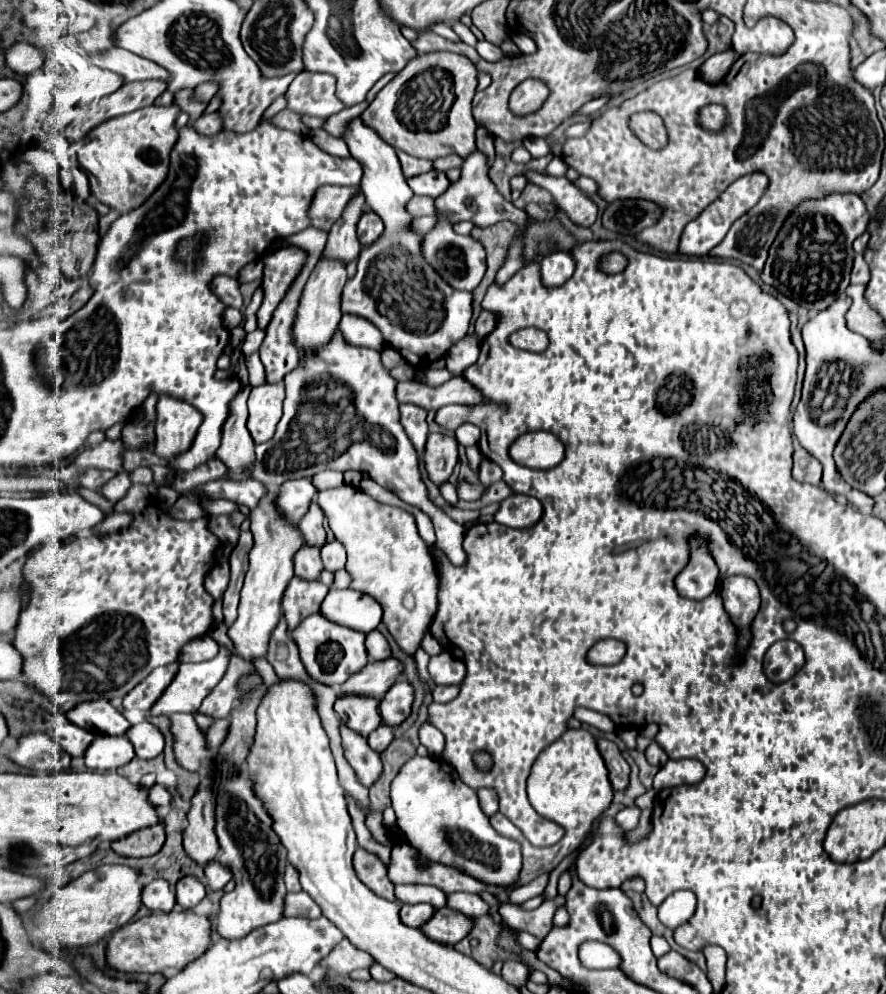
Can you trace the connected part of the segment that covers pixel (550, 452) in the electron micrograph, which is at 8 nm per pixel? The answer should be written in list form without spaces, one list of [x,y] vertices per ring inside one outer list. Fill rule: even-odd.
[[[528,432],[509,448],[510,457],[530,468],[554,468],[564,458],[564,446],[550,432]]]

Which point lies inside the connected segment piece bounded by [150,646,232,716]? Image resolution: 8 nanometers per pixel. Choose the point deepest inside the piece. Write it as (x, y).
(193, 682)

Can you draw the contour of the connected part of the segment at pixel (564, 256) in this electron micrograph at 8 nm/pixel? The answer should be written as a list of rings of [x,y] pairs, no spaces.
[[[554,252],[542,260],[542,284],[544,286],[562,286],[576,270],[574,256],[570,252]]]

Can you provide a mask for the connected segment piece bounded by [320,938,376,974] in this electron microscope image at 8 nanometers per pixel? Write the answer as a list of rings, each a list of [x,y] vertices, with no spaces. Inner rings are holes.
[[[344,938],[344,940],[320,962],[322,968],[332,970],[332,972],[338,972],[338,974],[350,974],[352,970],[370,968],[372,964],[376,964],[374,958],[372,958],[368,952],[358,950],[356,946],[352,946],[348,938]]]

